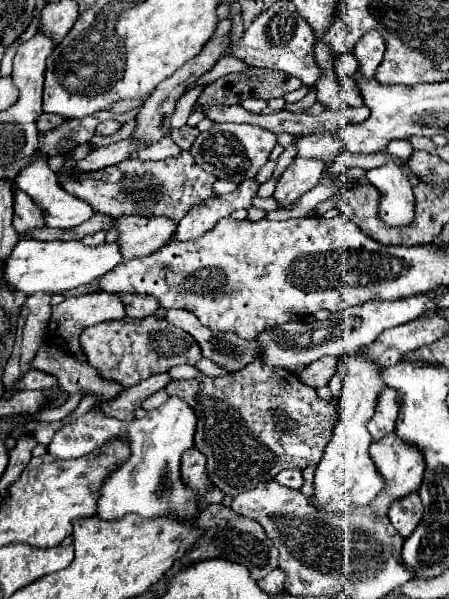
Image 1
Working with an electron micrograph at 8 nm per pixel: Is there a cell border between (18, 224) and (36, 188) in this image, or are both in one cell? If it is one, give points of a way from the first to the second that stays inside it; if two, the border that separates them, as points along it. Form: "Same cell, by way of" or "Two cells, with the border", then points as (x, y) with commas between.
Two cells, with the border (15, 179), (15, 184), (19, 187), (19, 190), (28, 194), (29, 198), (43, 211), (44, 225)

